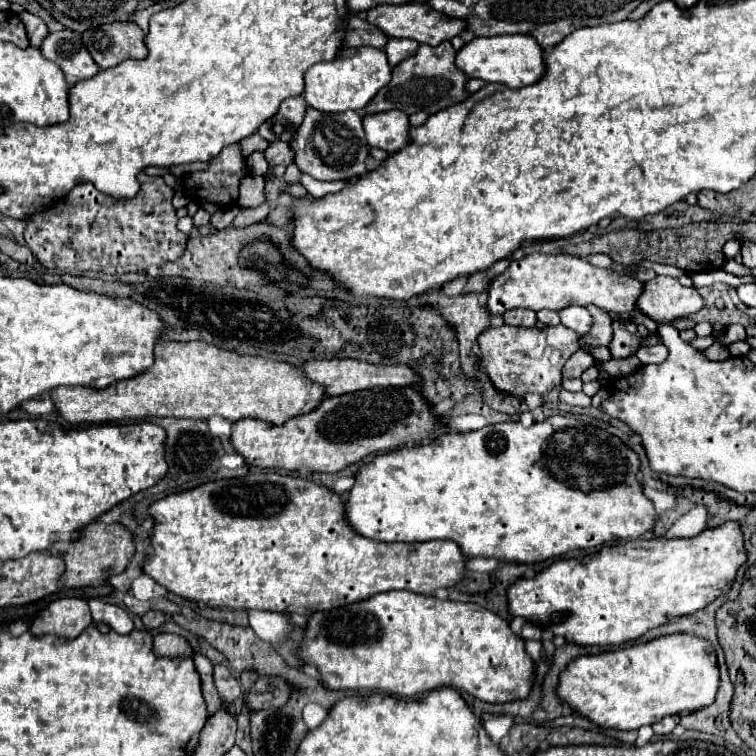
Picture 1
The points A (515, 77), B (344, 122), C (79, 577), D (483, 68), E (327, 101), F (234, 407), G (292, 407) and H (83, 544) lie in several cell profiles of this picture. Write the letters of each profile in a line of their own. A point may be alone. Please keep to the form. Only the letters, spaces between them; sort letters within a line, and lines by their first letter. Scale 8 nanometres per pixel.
A D
B
C H
E
F G

